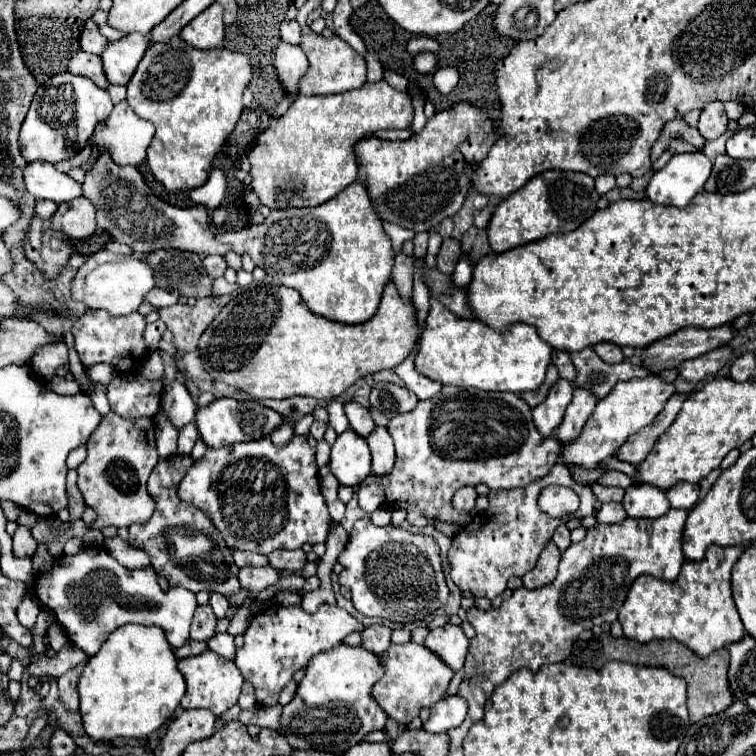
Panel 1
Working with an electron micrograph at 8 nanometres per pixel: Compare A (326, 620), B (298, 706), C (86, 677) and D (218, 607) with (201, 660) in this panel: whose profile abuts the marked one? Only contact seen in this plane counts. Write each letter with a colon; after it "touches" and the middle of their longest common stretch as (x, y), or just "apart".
A: touches (239, 670)
B: apart
C: touches (184, 680)
D: apart

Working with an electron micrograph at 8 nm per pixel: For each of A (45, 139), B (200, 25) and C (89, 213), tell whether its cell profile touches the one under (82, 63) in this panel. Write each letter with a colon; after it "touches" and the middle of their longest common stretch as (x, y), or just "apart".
A: touches (89, 78)
B: apart
C: apart

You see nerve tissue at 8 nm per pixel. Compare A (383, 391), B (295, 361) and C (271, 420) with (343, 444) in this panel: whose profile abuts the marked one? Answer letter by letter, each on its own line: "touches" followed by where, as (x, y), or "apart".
A: apart
B: apart
C: apart

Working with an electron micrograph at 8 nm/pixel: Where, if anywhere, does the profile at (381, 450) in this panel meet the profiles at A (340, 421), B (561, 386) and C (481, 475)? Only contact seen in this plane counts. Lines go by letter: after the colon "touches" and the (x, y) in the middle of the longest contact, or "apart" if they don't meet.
A: apart
B: apart
C: touches (394, 455)

